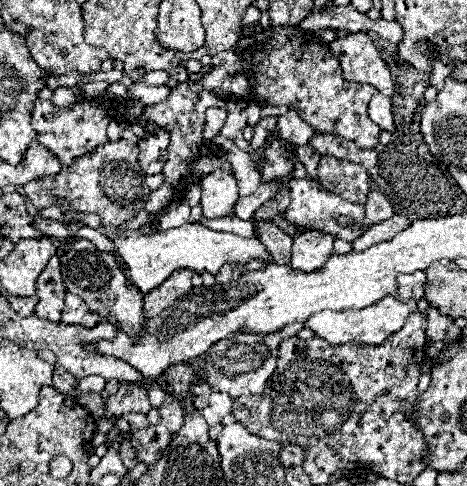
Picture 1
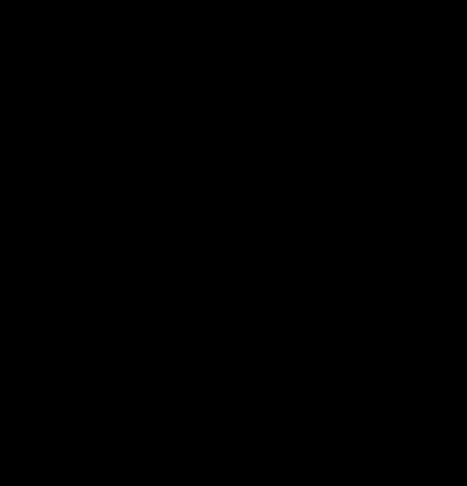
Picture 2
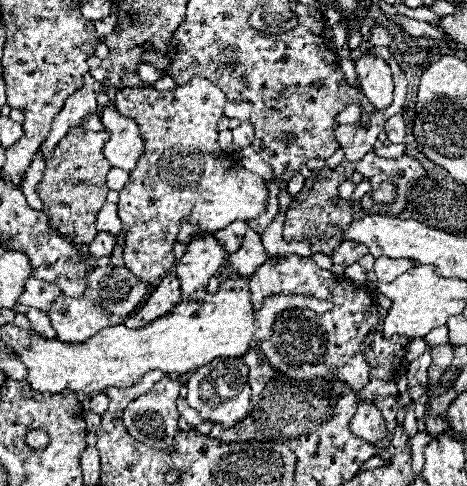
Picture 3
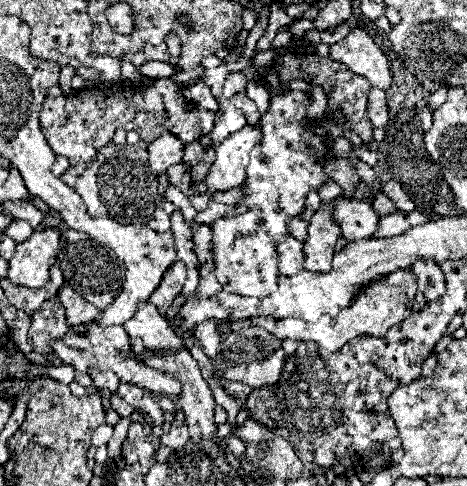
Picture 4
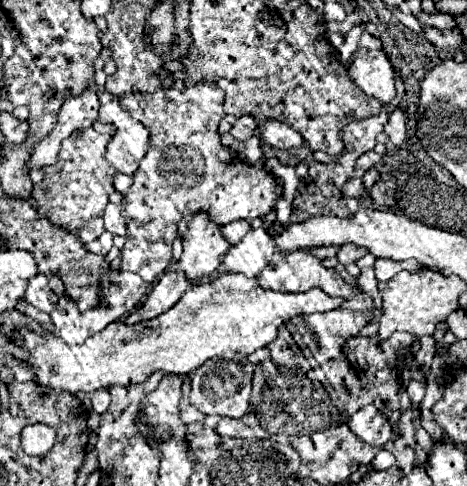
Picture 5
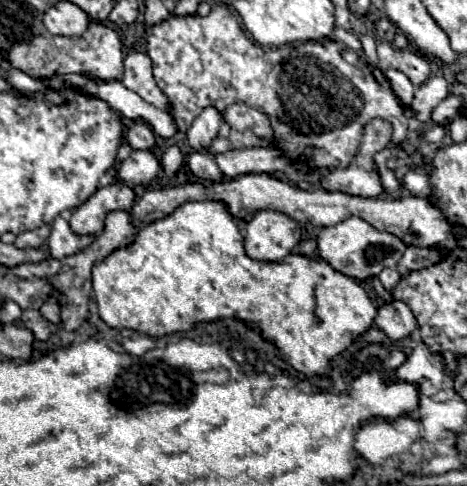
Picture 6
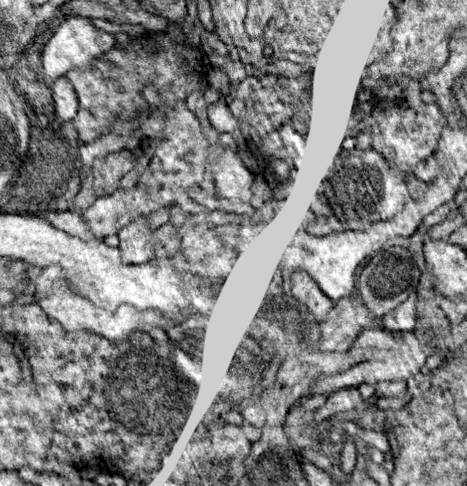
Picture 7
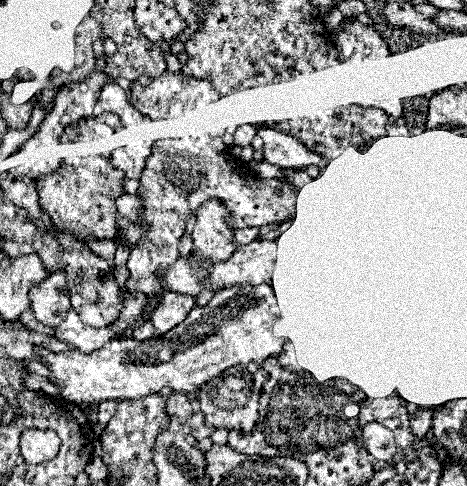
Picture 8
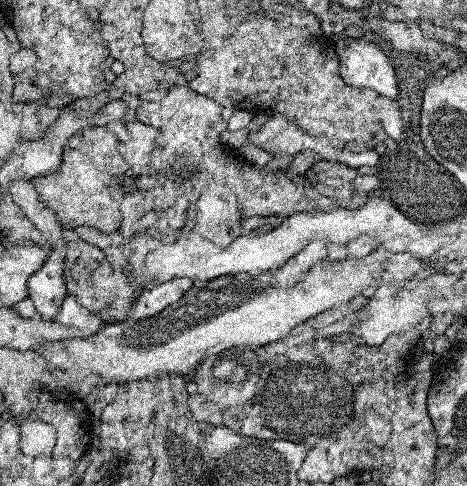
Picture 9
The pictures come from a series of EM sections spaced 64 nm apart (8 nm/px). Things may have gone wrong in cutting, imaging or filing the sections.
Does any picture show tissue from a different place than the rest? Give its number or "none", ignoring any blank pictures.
6

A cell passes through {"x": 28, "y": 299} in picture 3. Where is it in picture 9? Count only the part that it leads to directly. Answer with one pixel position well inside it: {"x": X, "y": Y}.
{"x": 47, "y": 289}

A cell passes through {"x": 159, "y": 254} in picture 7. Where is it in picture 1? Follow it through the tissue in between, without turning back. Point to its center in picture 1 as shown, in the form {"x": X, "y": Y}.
{"x": 280, "y": 245}

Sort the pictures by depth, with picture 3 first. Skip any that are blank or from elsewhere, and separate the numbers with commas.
3, 5, 8, 9, 1, 7, 4

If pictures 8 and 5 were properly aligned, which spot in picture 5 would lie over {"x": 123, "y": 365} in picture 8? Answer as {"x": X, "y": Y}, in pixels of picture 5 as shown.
{"x": 118, "y": 348}

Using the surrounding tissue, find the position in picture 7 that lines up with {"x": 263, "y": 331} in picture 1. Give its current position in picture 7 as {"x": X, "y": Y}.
{"x": 185, "y": 323}

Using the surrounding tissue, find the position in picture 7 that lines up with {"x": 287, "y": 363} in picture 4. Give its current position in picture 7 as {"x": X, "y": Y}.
{"x": 165, "y": 357}

